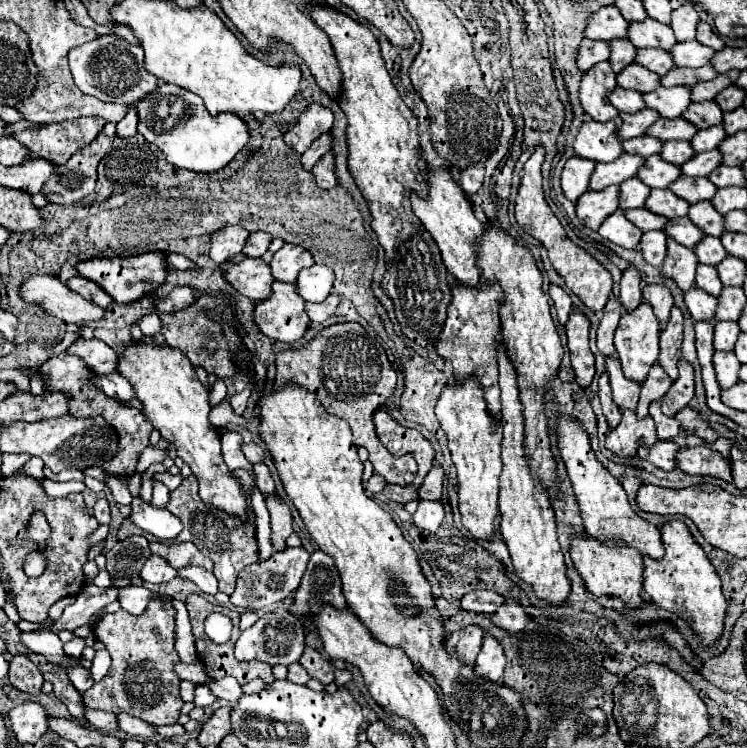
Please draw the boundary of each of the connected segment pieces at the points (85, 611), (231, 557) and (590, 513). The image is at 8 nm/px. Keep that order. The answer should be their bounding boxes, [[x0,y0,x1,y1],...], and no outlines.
[[49,585,117,633],[169,469,257,595],[559,417,665,559]]

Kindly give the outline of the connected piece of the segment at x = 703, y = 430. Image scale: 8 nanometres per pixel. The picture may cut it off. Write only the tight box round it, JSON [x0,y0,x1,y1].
[675,407,719,443]

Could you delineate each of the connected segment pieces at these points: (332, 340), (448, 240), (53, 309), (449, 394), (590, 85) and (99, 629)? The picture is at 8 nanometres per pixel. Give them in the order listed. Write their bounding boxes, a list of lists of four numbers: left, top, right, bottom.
[[275,323,417,485],[411,169,483,287],[19,275,105,325],[435,379,501,541],[579,61,619,123],[83,593,183,725]]

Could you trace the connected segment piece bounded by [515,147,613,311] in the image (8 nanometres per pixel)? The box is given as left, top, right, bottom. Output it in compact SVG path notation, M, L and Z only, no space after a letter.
M537 147L533 157L525 163L523 167L523 179L521 179L521 187L515 199L515 221L519 223L519 227L529 233L531 237L535 237L549 255L549 261L553 265L553 269L563 277L565 285L591 309L591 311L601 311L609 299L611 287L613 287L613 279L609 275L609 271L605 267L601 267L601 263L597 263L585 249L577 247L575 243L571 243L565 237L563 225L559 223L559 219L551 213L551 209L547 207L545 199L543 199L543 189L541 189L541 163L543 163L543 147Z

